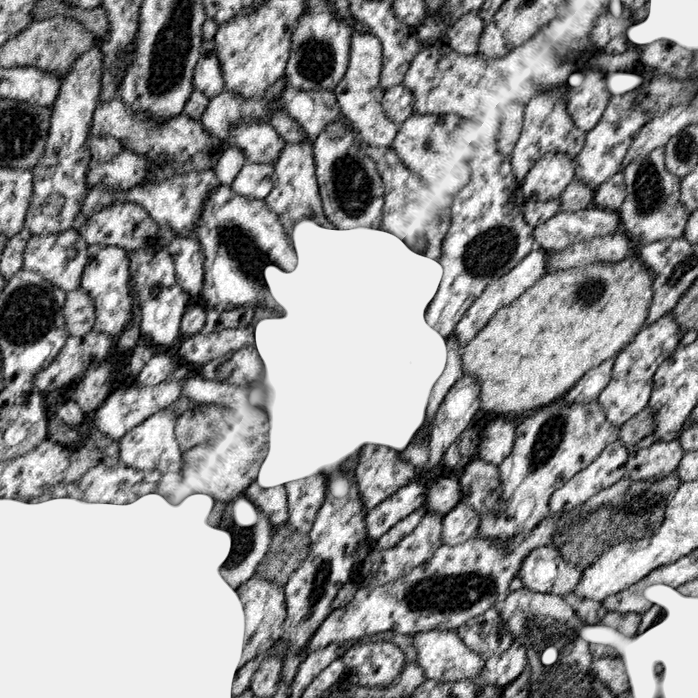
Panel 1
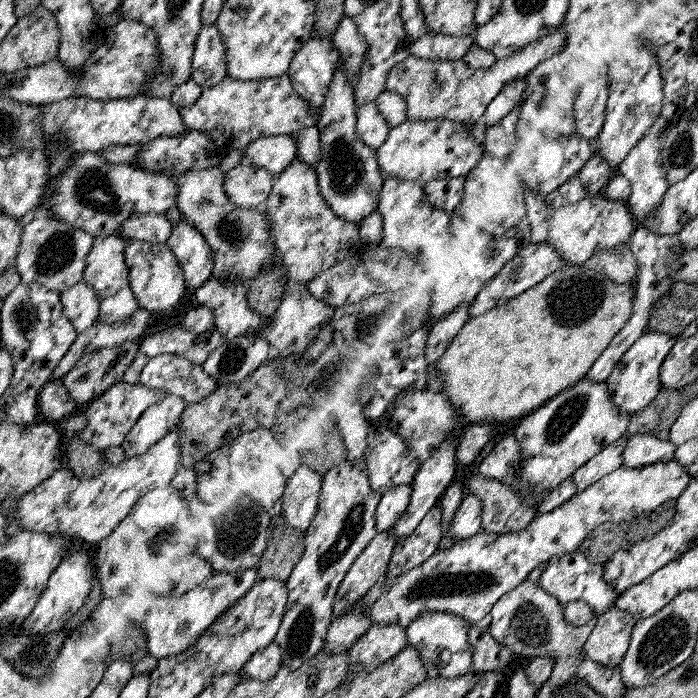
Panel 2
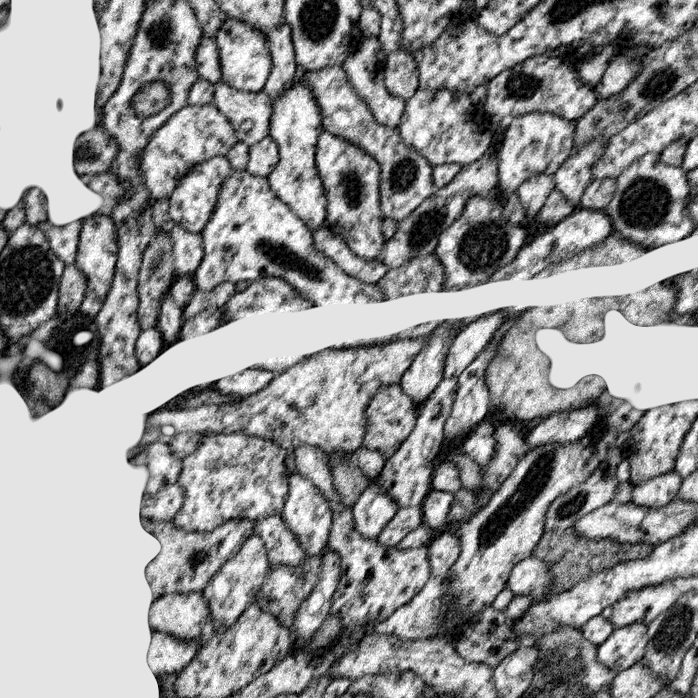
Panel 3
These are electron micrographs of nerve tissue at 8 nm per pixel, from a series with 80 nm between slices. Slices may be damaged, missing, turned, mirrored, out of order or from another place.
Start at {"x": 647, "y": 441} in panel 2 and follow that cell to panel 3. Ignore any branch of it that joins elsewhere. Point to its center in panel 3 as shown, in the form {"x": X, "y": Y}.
{"x": 654, "y": 493}

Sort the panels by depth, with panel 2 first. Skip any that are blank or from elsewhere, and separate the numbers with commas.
2, 1, 3

